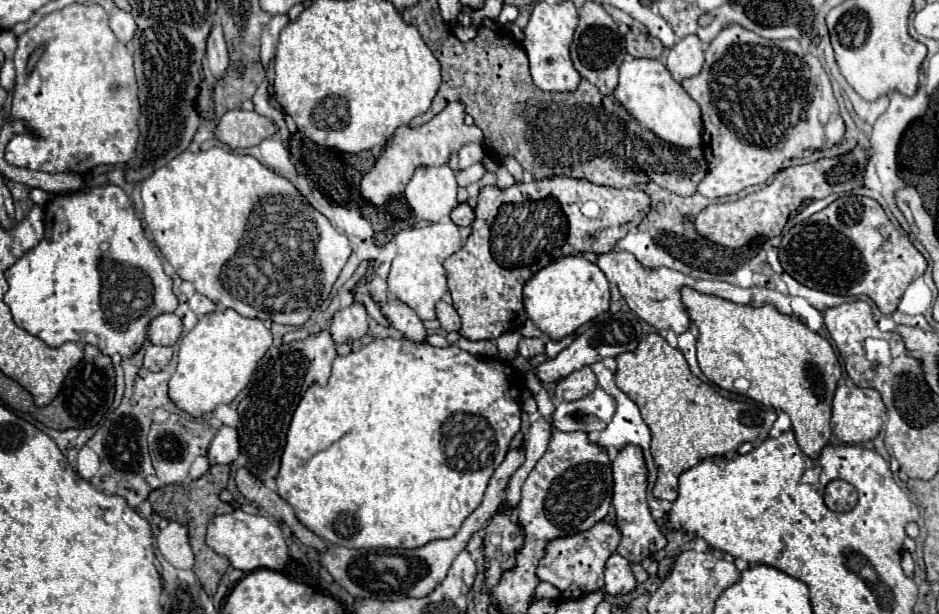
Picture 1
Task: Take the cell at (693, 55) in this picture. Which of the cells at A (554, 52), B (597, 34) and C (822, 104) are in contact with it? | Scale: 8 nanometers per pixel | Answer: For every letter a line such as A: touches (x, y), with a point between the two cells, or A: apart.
A: apart
B: apart
C: touches (702, 66)

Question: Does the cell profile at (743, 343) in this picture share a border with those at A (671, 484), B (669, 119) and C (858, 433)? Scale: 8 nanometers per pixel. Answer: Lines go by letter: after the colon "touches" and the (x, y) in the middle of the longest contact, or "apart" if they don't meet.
A: touches (760, 402)
B: apart
C: touches (831, 411)

